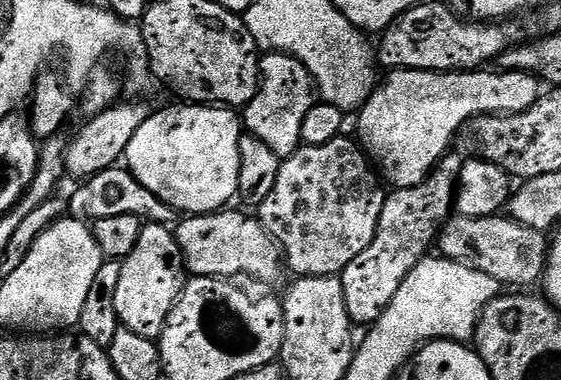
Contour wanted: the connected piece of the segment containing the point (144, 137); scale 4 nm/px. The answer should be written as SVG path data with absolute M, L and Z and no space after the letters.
M178 105L155 110L136 129L124 156L130 174L175 212L213 215L238 193L244 123L237 110L221 105Z

